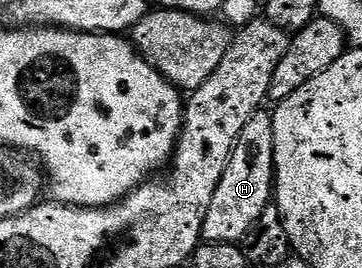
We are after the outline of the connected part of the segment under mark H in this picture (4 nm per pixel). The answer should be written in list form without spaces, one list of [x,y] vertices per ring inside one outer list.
[[[260,111],[251,116],[249,123],[245,123],[245,131],[241,131],[225,167],[225,175],[221,175],[221,183],[217,183],[209,215],[205,215],[203,241],[242,242],[257,219],[261,219],[265,207],[272,204],[274,188],[273,119],[270,112]]]

